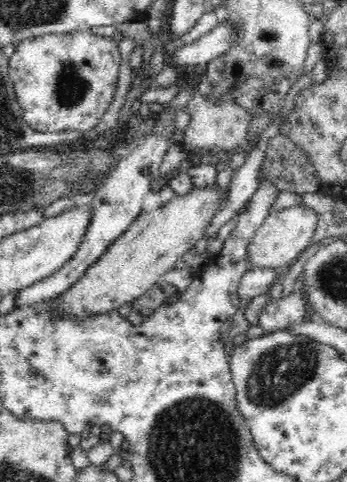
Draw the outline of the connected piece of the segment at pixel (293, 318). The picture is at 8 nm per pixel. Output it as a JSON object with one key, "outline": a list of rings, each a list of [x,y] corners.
{"outline":[[[299,286],[293,294],[283,297],[281,300],[268,304],[260,314],[259,325],[264,329],[264,334],[286,329],[292,324],[306,319],[308,308],[306,296]]]}

